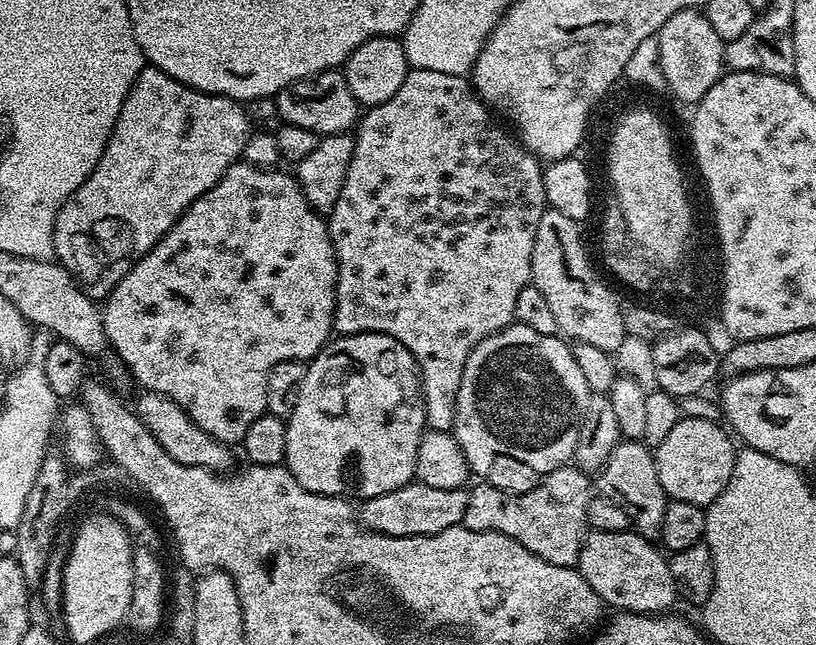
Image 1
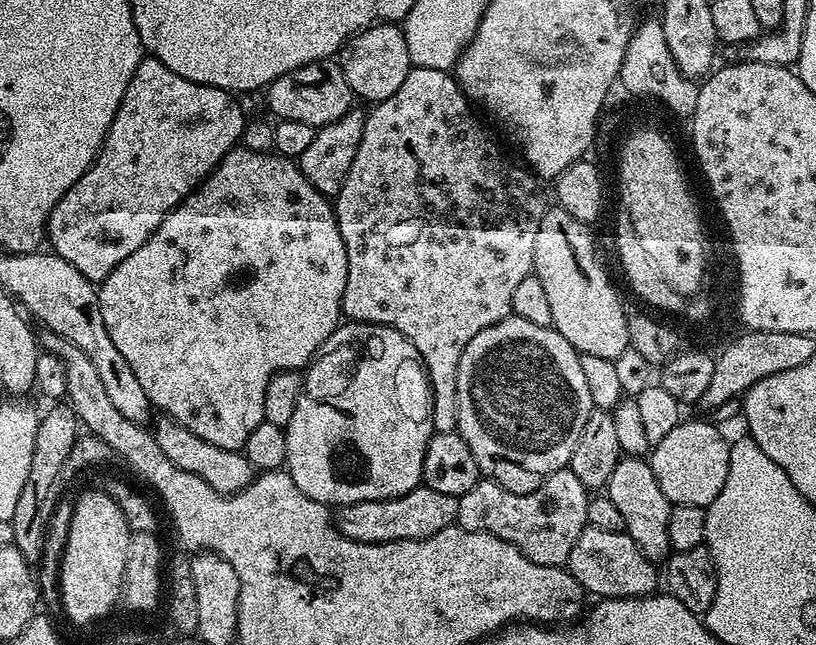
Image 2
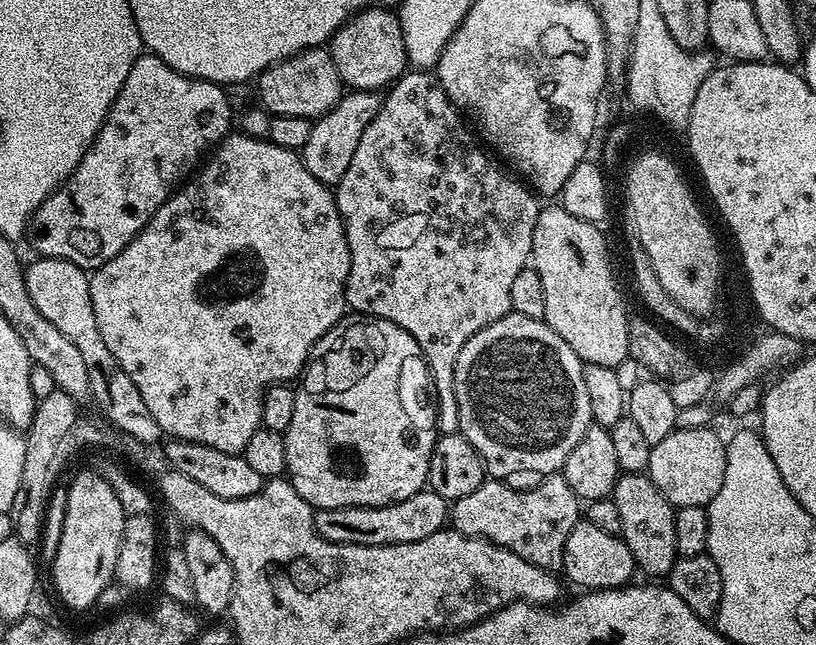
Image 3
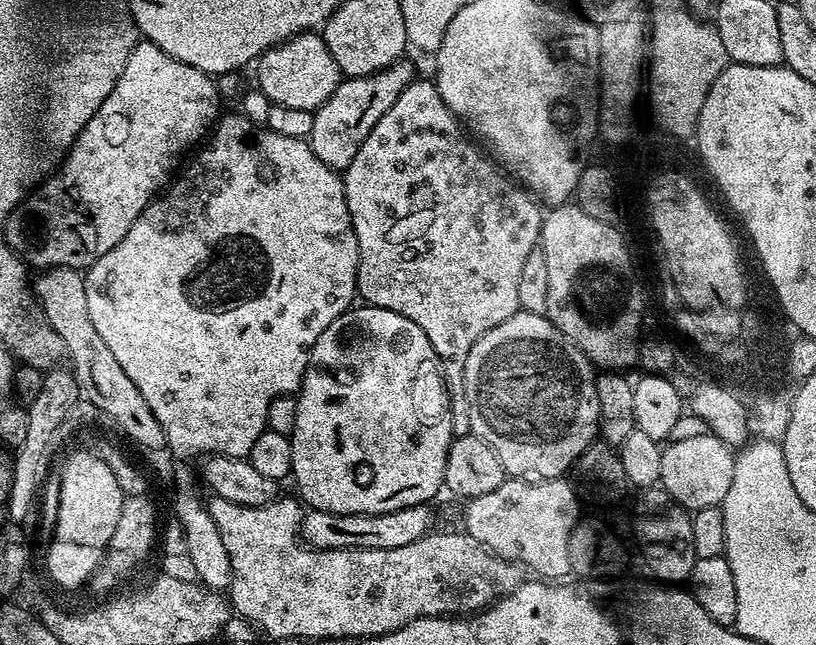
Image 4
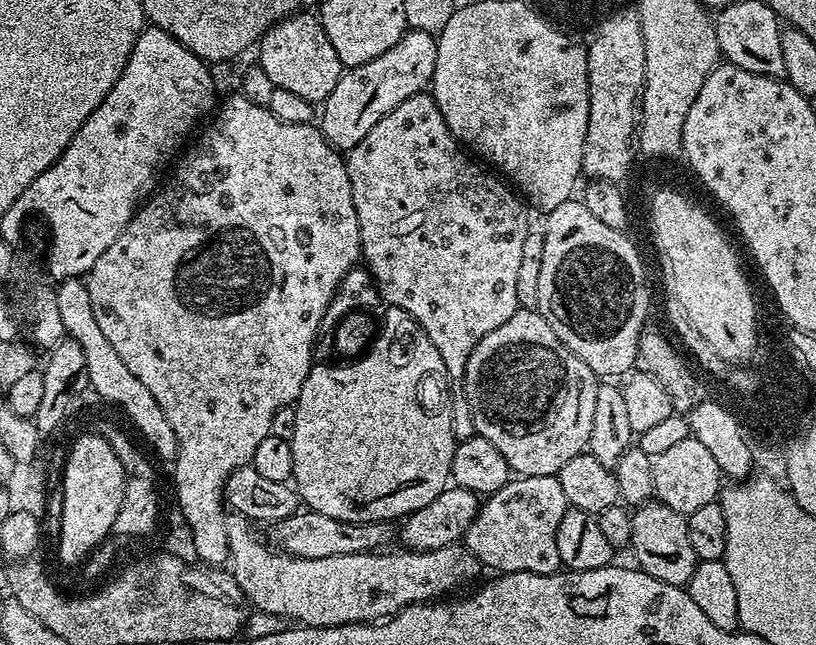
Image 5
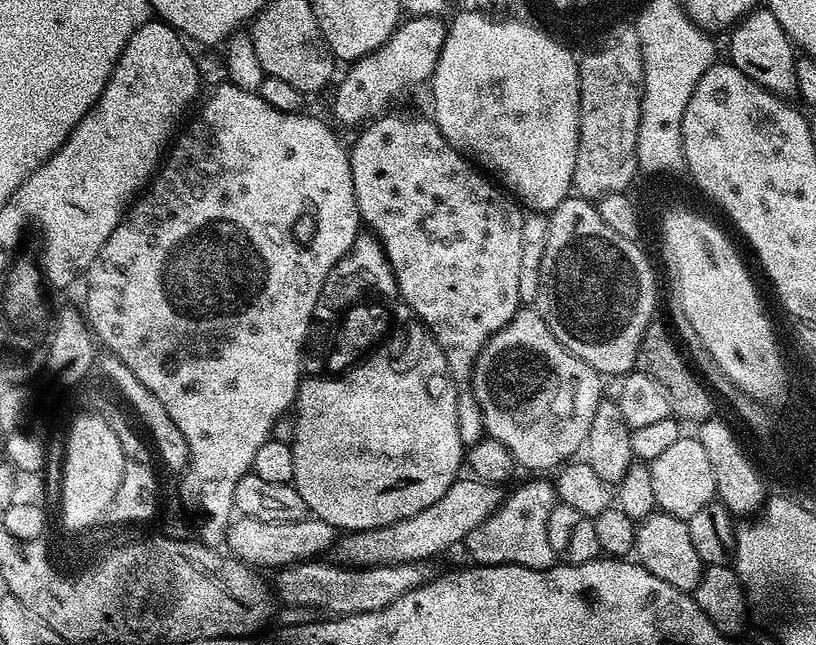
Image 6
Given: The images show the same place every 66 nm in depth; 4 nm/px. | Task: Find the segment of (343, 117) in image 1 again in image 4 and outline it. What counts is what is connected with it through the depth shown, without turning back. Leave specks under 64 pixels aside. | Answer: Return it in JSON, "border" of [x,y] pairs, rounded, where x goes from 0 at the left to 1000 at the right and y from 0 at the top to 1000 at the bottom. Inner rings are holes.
{"border":[[[371,43],[338,68],[332,68],[317,87],[316,101],[317,126],[328,135],[330,144],[337,153],[364,160],[365,164],[375,164],[384,171],[391,167],[395,158],[400,158],[404,140],[409,140],[413,124],[419,116],[418,102],[409,90],[409,78],[404,78],[392,43]]]}

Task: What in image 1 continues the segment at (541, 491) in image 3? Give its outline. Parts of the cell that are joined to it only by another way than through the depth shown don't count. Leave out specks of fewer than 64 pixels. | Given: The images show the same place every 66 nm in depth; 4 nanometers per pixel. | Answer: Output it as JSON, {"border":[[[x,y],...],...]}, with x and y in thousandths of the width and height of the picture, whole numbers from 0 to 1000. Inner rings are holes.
{"border":[[[692,722],[680,726],[678,732],[670,733],[665,740],[663,750],[653,753],[648,763],[637,763],[631,769],[627,763],[616,763],[613,757],[598,750],[603,747],[588,747],[582,758],[581,755],[574,766],[574,783],[569,798],[567,817],[574,819],[577,825],[609,825],[620,828],[620,834],[630,834],[650,859],[674,871],[679,878],[694,878],[695,881],[706,881],[711,871],[711,854],[716,845],[716,833],[721,829],[721,805],[718,803],[718,784],[723,767],[723,738],[722,733],[714,732],[713,727],[705,722]]]}

